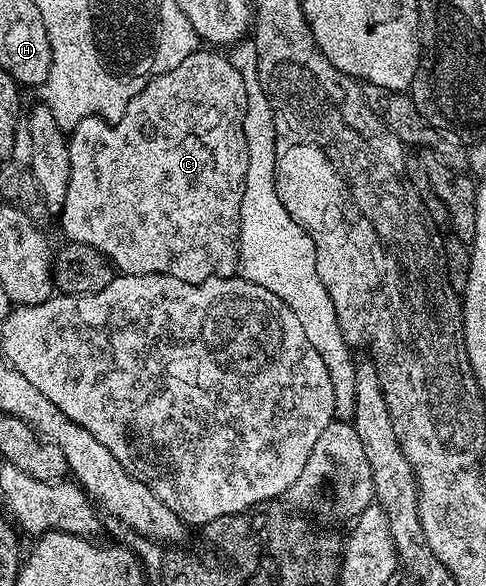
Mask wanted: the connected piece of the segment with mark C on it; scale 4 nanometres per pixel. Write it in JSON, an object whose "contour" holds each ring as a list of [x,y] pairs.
{"contour":[[[198,48],[193,54],[186,56],[186,60],[182,60],[182,64],[178,64],[178,68],[170,68],[170,72],[162,72],[153,76],[146,84],[146,88],[142,88],[142,92],[138,92],[138,96],[134,96],[134,100],[130,100],[122,120],[109,124],[103,118],[84,118],[78,125],[71,127],[70,133],[67,135],[68,151],[70,152],[70,180],[66,188],[66,200],[58,210],[60,226],[64,229],[65,234],[63,237],[67,241],[81,242],[98,252],[102,252],[102,256],[107,258],[113,267],[122,274],[165,274],[166,276],[174,276],[178,280],[186,280],[187,282],[205,282],[211,278],[230,278],[237,273],[240,260],[240,209],[242,208],[246,164],[248,163],[248,149],[246,148],[244,133],[242,132],[242,120],[246,112],[246,84],[242,84],[242,76],[238,72],[238,68],[234,68],[232,58],[228,56],[223,58],[220,54],[223,53],[217,52],[212,48]]]}

